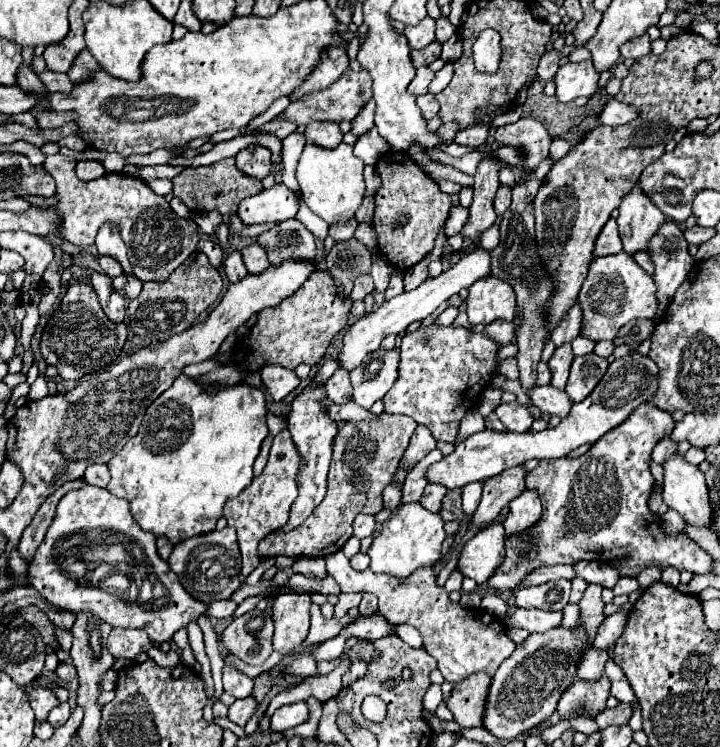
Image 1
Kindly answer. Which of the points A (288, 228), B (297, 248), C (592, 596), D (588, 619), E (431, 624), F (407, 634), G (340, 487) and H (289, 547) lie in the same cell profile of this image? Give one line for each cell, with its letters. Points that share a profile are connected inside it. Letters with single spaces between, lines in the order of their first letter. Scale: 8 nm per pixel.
A B
C D
E
F
G H

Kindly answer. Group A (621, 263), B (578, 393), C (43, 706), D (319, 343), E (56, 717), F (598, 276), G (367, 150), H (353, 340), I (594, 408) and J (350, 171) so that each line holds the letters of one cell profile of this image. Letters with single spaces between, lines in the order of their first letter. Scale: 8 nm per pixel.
A F
B
C
D
E
G
H
I
J

